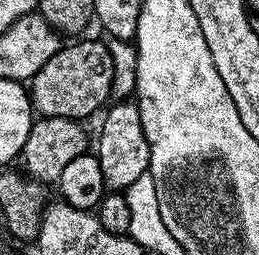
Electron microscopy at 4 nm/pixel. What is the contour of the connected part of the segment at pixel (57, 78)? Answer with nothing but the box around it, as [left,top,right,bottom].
[27,38,113,121]

